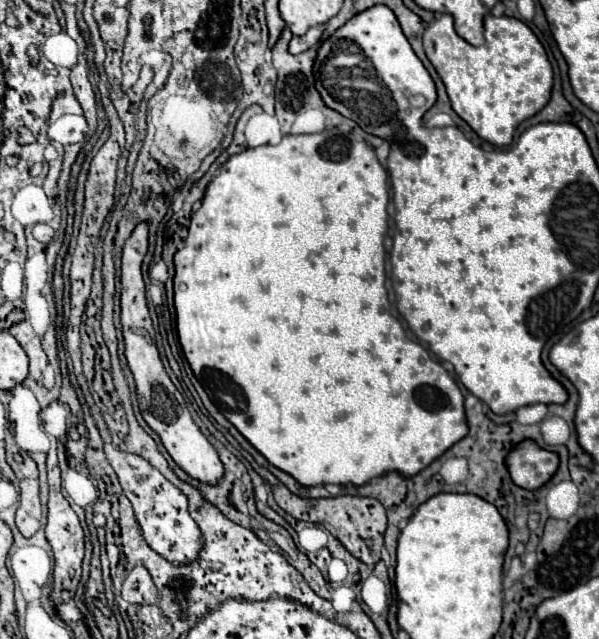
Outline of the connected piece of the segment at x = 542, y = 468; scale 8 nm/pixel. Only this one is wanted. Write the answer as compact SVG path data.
M534 440L518 442L506 456L506 468L516 486L538 490L558 470L560 458L556 452L540 448Z

